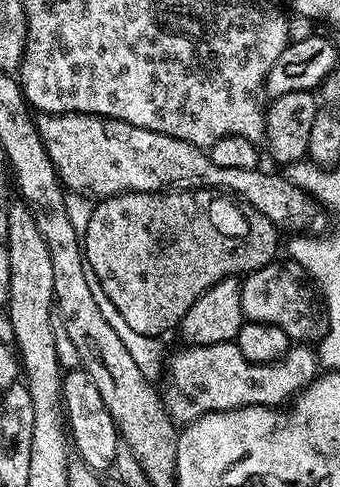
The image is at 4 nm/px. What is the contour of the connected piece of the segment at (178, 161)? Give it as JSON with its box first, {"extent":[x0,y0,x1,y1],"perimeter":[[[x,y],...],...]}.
{"extent":[36,112,316,230],"perimeter":[[[69,112],[68,114],[60,114],[59,116],[51,116],[42,114],[37,117],[36,125],[38,134],[42,139],[42,145],[46,148],[48,158],[52,162],[52,166],[58,172],[58,179],[62,181],[67,189],[73,190],[75,193],[85,193],[90,198],[105,198],[108,196],[118,196],[122,192],[153,192],[155,194],[165,194],[168,192],[192,192],[195,190],[217,190],[222,194],[229,194],[231,197],[237,198],[246,208],[255,208],[260,214],[264,214],[264,218],[268,218],[275,226],[281,229],[294,228],[290,230],[298,230],[301,224],[306,224],[314,216],[314,208],[316,209],[315,201],[310,193],[305,192],[298,185],[293,184],[291,180],[287,180],[285,175],[274,172],[262,172],[261,167],[253,168],[252,170],[239,170],[232,167],[216,166],[216,162],[212,162],[209,151],[204,148],[197,148],[196,145],[188,143],[180,138],[172,138],[163,132],[153,132],[152,130],[144,130],[140,126],[132,126],[123,120],[116,118],[108,118],[107,116],[89,116],[88,114],[80,114],[79,112]]]}

